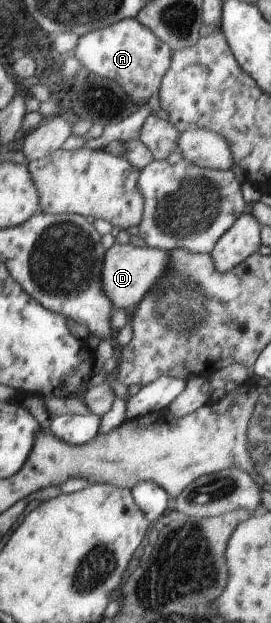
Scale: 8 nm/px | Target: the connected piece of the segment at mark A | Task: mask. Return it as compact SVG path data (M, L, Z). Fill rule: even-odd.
M136 18L123 19L114 25L104 26L102 29L96 29L79 36L74 47L74 57L80 61L84 70L113 81L122 87L130 95L130 99L134 101L137 108L148 103L153 95L160 95L160 84L172 63L171 49L167 42L160 41L155 33L144 27Z

